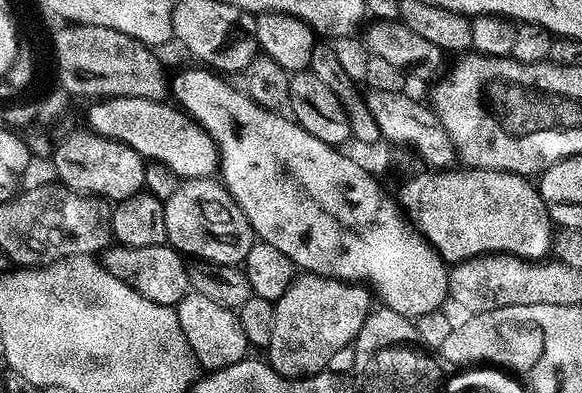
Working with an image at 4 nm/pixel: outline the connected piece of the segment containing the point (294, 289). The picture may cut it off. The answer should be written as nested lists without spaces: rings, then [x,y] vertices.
[[[317,273],[298,276],[275,302],[275,328],[267,350],[269,366],[284,377],[313,377],[328,370],[331,355],[353,344],[359,327],[371,311],[371,293],[357,283],[321,277]]]

